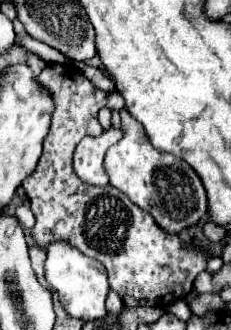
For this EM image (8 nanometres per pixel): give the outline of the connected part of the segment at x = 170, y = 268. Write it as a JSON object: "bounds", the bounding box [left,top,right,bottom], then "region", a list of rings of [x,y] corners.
{"bounds":[24,64,206,308],"region":[[[48,64],[40,76],[38,84],[42,84],[48,94],[54,100],[54,112],[52,112],[52,124],[50,132],[44,140],[44,152],[40,156],[40,162],[32,176],[24,180],[24,190],[30,198],[32,212],[36,218],[36,226],[32,228],[34,240],[38,246],[46,248],[48,242],[56,238],[64,238],[72,242],[76,248],[80,248],[90,258],[100,260],[108,270],[110,288],[120,294],[124,306],[138,308],[138,306],[168,306],[180,298],[186,298],[188,292],[192,292],[194,278],[206,270],[206,256],[202,252],[192,252],[186,248],[186,244],[176,236],[160,230],[160,226],[154,224],[154,218],[148,216],[144,210],[134,206],[128,196],[120,194],[114,186],[98,188],[98,186],[84,186],[74,170],[72,170],[72,154],[75,147],[85,135],[100,136],[103,128],[98,122],[100,108],[106,106],[108,92],[96,88],[76,66],[72,64]]]}

